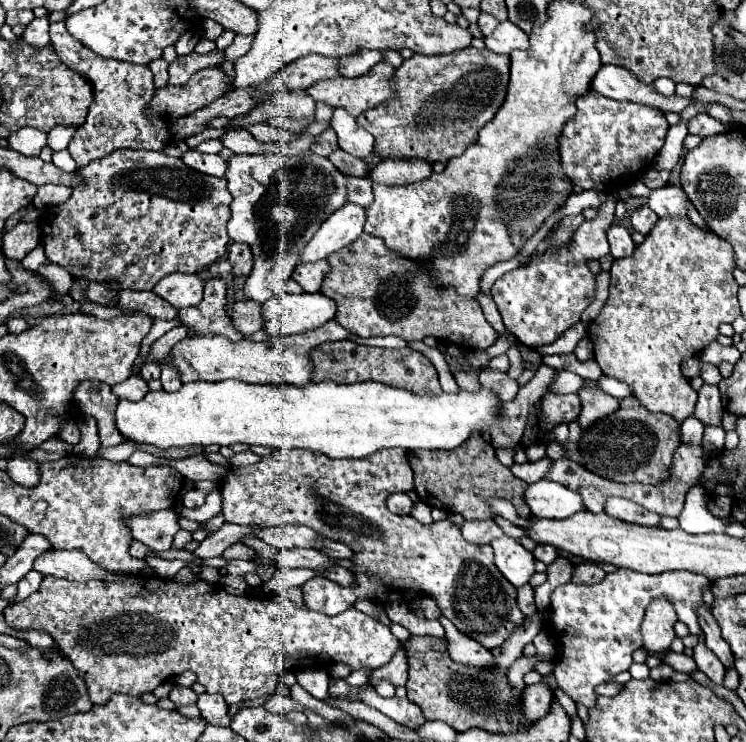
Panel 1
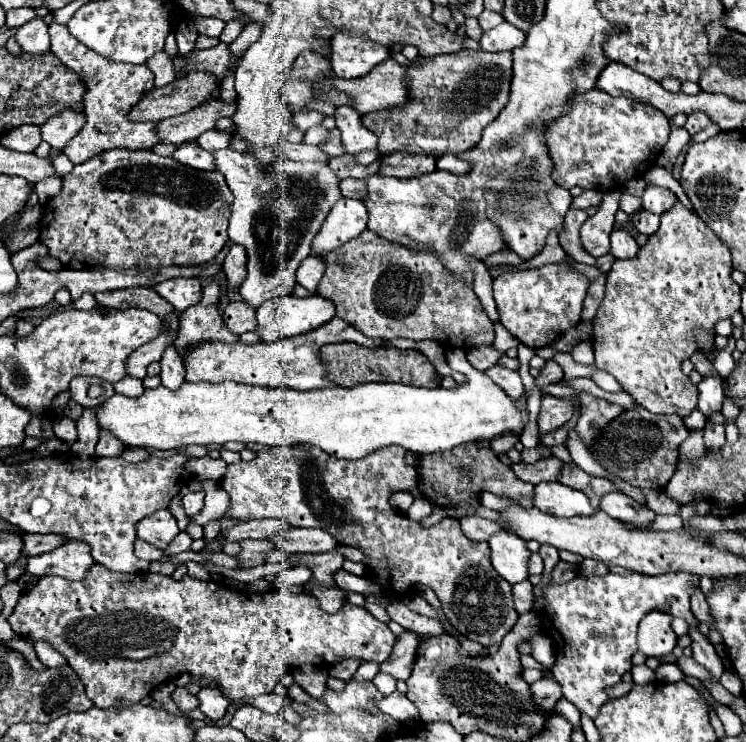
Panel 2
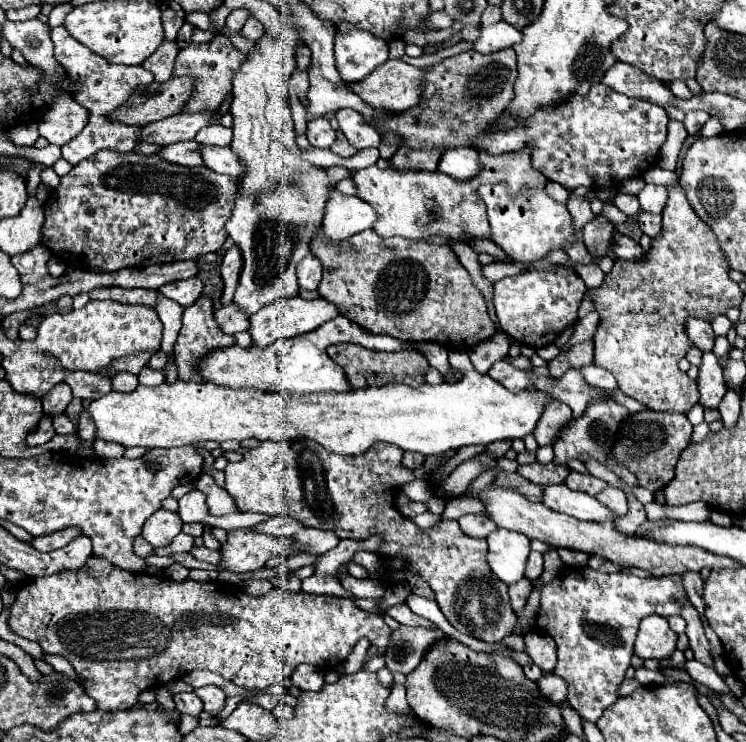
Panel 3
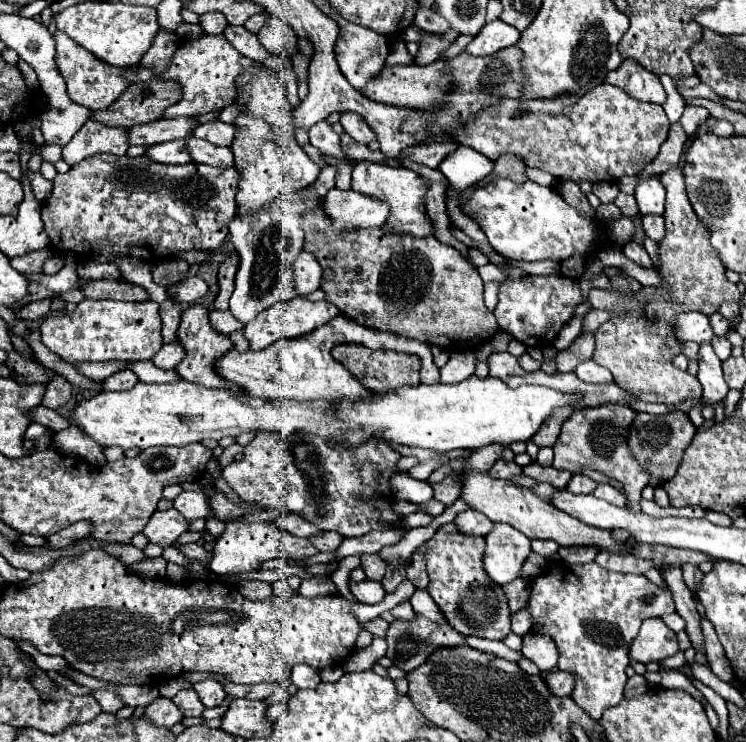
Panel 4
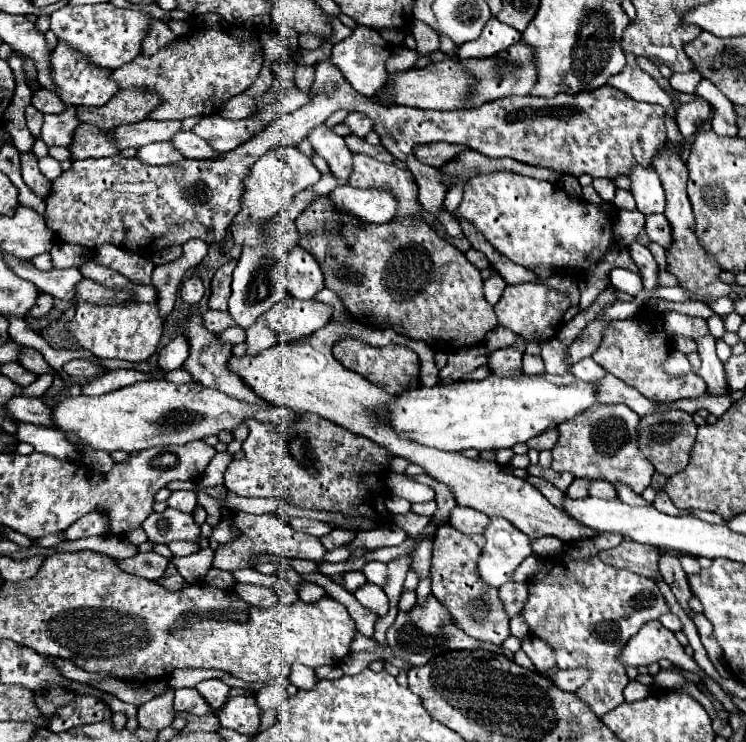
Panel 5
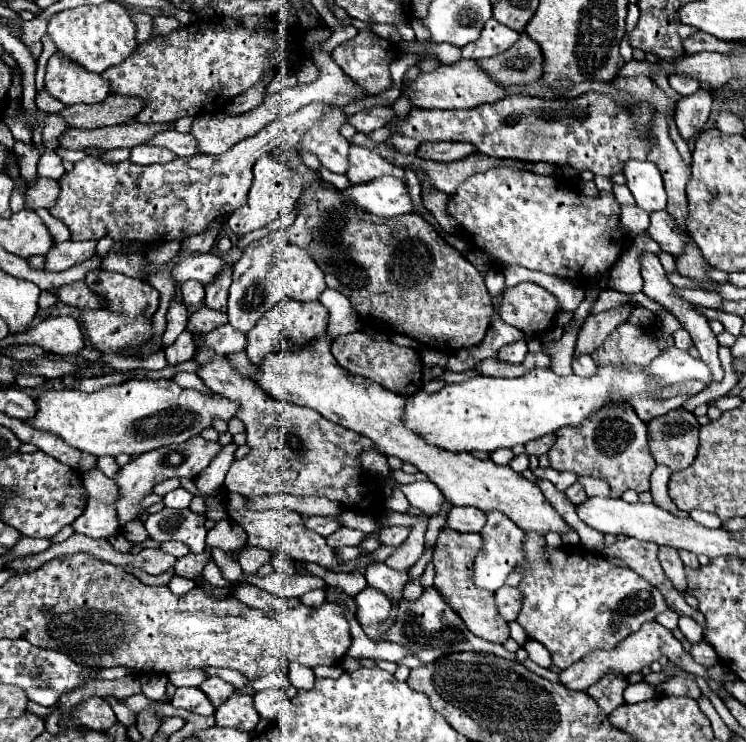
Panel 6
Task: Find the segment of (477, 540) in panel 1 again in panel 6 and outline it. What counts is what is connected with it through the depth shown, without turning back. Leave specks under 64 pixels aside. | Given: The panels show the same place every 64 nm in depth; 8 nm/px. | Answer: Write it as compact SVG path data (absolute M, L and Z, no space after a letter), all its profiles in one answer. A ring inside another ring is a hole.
M452 508L448 512L448 526L456 532L480 532L484 528L486 514L476 508Z

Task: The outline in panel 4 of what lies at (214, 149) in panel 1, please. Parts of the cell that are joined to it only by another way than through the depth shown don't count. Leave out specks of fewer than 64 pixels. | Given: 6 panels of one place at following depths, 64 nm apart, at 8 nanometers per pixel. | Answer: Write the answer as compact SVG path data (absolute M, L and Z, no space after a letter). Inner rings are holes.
M212 120L212 122L206 122L206 124L196 126L192 134L194 134L196 138L208 140L210 144L232 148L234 138L236 138L236 132L238 132L236 124L226 124L226 122L222 122L222 120Z

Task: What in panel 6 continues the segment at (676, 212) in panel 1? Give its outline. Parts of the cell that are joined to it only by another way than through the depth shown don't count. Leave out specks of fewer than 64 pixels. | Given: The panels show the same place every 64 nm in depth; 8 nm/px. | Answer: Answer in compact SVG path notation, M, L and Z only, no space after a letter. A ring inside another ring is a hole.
M626 160L624 162L626 186L630 188L636 204L646 212L666 208L666 190L656 164L648 160Z

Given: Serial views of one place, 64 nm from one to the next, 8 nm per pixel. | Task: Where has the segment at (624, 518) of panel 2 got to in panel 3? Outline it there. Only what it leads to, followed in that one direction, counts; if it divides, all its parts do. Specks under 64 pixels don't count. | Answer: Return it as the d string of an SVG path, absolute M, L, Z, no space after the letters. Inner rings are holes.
M608 486L606 490L602 490L598 496L596 496L602 504L606 504L610 510L614 510L616 514L624 516L628 512L628 504L626 504L626 494L620 490L620 488L614 488L614 486Z

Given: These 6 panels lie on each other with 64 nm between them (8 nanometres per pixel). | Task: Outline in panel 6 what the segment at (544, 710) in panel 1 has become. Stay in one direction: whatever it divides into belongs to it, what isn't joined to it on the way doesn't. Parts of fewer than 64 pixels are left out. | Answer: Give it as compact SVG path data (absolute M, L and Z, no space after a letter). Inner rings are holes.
M646 622L638 632L634 632L632 636L624 638L616 648L612 650L596 650L596 652L590 652L588 656L584 656L584 660L578 660L576 664L572 664L570 668L562 670L560 672L560 680L566 688L570 690L588 690L592 684L596 684L600 678L604 678L608 672L614 672L614 674L620 674L620 676L630 676L632 672L640 672L644 666L650 666L652 662L660 660L660 656L666 656L668 660L676 662L678 658L680 664L682 664L682 670L690 672L690 674L698 674L702 678L708 680L706 676L706 668L696 664L692 660L692 656L682 648L682 644L672 636L672 632L664 626L660 626L658 622Z

